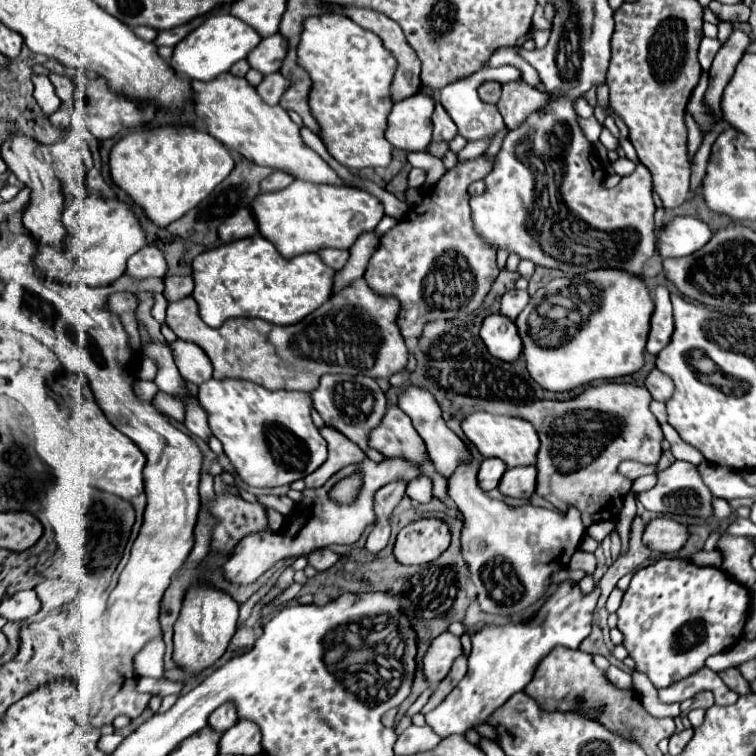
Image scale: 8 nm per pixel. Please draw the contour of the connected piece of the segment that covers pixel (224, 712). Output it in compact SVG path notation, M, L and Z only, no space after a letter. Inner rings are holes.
M227 703L227 707L219 707L219 711L213 711L209 717L209 727L217 733L225 733L227 729L231 729L235 723L239 721L239 717L235 715L235 707L231 707L231 703Z

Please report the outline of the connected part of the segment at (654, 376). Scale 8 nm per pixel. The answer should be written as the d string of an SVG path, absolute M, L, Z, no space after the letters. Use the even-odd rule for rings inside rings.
M653 369L651 373L649 373L649 377L645 379L645 387L649 389L649 393L651 393L651 397L655 399L655 401L667 401L667 399L671 399L671 395L673 395L673 379L671 377L667 377L665 373L661 373L659 369Z

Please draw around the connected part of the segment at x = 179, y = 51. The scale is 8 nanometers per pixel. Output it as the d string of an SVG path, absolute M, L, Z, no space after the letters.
M225 11L225 13L209 17L203 25L199 25L195 31L191 31L181 43L177 43L169 65L177 73L181 73L189 79L211 81L211 79L227 73L233 63L245 59L249 55L249 51L253 51L257 47L259 41L261 41L261 37L247 23L243 23L241 19L237 19Z

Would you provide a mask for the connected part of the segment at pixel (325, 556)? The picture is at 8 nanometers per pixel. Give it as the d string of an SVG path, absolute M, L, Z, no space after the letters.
M317 549L317 551L313 551L313 553L307 555L309 565L315 567L317 571L325 571L325 569L329 569L337 559L339 559L339 555L333 553L331 549Z

